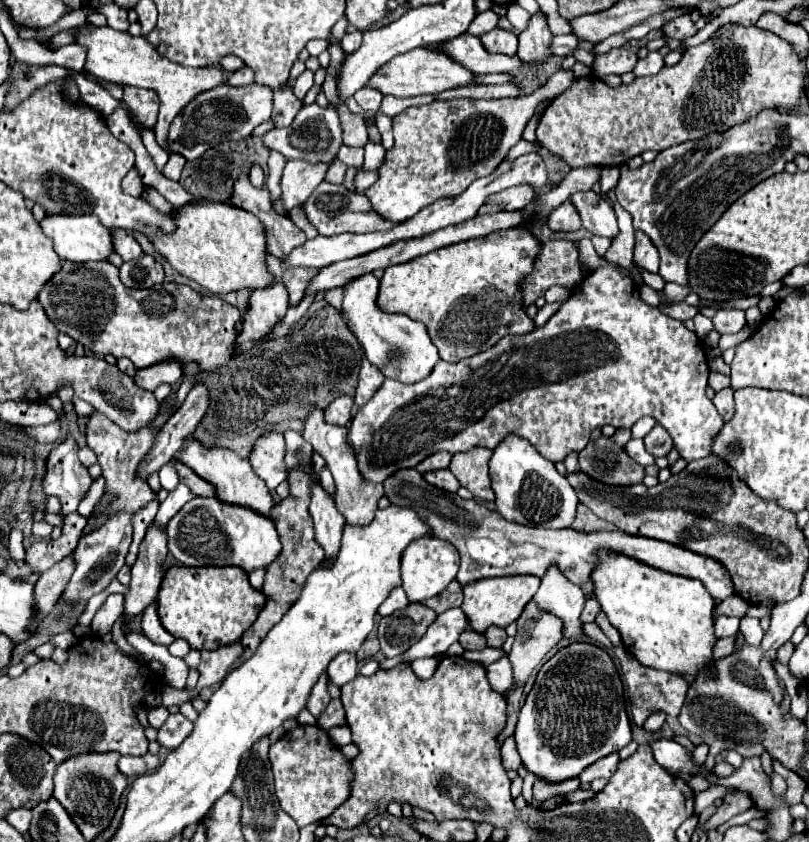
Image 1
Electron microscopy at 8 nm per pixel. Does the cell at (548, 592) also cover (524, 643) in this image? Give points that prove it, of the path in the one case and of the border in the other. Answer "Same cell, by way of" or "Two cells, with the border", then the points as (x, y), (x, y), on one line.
Two cells, with the border (532, 602), (537, 605), (539, 611), (546, 611), (561, 619), (564, 623), (563, 636)

